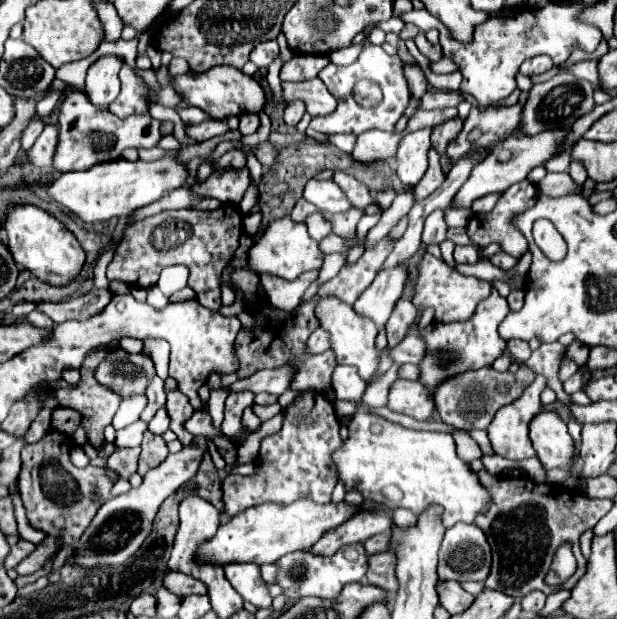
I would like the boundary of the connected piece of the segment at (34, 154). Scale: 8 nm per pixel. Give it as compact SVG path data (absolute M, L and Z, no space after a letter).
M42 119L42 123L44 123L44 131L40 133L34 147L26 153L26 157L36 167L50 167L52 165L52 155L56 151L58 125L54 121L44 121L44 119Z

